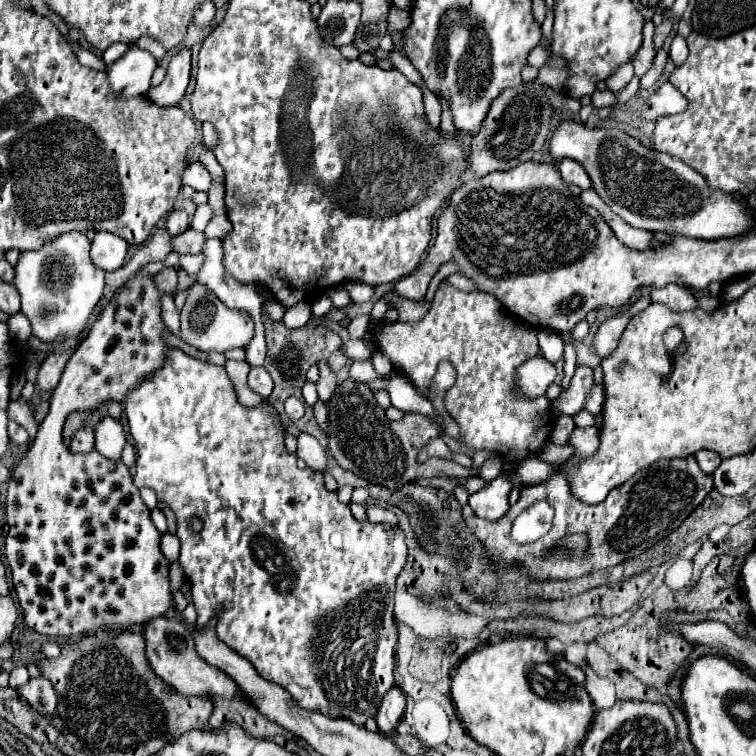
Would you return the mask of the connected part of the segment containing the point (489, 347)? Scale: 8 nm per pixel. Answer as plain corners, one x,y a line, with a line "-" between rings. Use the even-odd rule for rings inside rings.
443,280
443,282
439,284
437,292
435,292
435,298
433,298
433,302
431,302
431,308
429,308
429,312
427,312
427,316
425,316
423,320
419,320
419,322
375,322
375,324
373,324
373,344
377,346
377,350
379,350
381,354
385,354
385,356
391,360
393,368
397,368
399,372
403,372
403,374
407,376
407,380
413,384
413,388
419,388
421,392
423,392
423,388
429,388
429,386
431,386
431,380
433,380
433,376
435,376
435,372
437,372
437,364
443,362
443,360
451,362
453,368
457,370
457,380
455,380
455,384
445,392
445,400
443,400
443,402
445,402
445,410
447,410
447,412
455,418
455,422
461,426
463,444
469,446
469,448
473,448
473,450
493,450
493,452
497,452
497,454
501,454
503,458
511,460
511,462
521,462
523,458
533,456
533,454
547,442
547,436
549,436
553,422
555,421
554,416
552,419
551,412
547,412
547,410
549,410
549,400
547,400
547,398
523,398
521,392
517,390
517,384
515,384
515,380
517,380
517,366
521,366
525,360
533,358
533,356
539,352
537,332
538,330
527,321
517,320
495,296
491,296
491,294
487,294
487,292
473,292
473,294
467,294
467,292
461,292
461,290
453,288
451,284
447,284
447,280
-
541,413
544,414
542,418
538,416

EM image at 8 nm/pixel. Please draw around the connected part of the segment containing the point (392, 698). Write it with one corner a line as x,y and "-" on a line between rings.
393,686
385,698
383,698
383,704
377,712
377,730
381,736
387,736
387,738
393,738
393,732
397,730
397,724
401,722
403,718
403,710
405,710
405,696
403,692

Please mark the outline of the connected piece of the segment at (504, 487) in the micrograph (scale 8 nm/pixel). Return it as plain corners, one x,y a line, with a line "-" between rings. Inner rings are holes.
497,476
495,480
487,482
487,486
469,498
469,506
473,514
477,514
483,520
499,520
507,510
507,496
511,490
511,482
503,476

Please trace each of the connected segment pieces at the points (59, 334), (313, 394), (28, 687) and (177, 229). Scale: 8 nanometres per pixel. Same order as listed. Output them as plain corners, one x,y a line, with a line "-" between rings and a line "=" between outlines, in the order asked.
67,232
59,238
55,238
53,242
45,244
37,252
21,252
19,262
15,266
13,286
17,288
17,292
21,296
21,312
31,322
31,336
33,338
37,338
45,344
53,344
57,340
71,342
89,328
89,318
91,318
95,306
99,304
99,300
103,296
103,286
105,286
103,284
105,272
97,270
91,264
89,246
91,246
91,242
83,232
=
305,382
302,388
302,395
306,405
313,407
318,399
316,384
=
43,676
31,678
25,686
21,686
19,696
27,704
31,704
31,708
41,716
55,716
57,714
59,696
57,696
53,684
49,684
49,680
=
175,208
175,210
167,216
167,232
169,232
169,236
179,236
179,234
183,234
187,228
189,228
189,216
187,216
187,212

